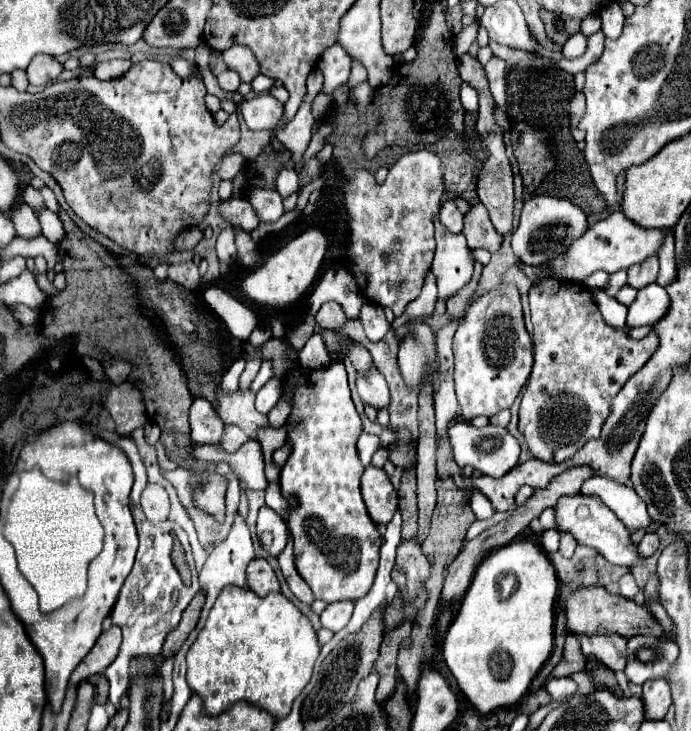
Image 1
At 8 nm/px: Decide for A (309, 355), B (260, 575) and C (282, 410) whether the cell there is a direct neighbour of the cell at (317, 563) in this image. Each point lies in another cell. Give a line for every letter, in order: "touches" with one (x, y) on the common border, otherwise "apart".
A: touches (314, 368)
B: apart
C: touches (289, 412)

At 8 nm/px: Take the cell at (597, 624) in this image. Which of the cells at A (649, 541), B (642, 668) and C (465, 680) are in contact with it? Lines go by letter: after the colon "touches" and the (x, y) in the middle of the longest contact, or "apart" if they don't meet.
A: apart
B: touches (648, 635)
C: touches (557, 594)

